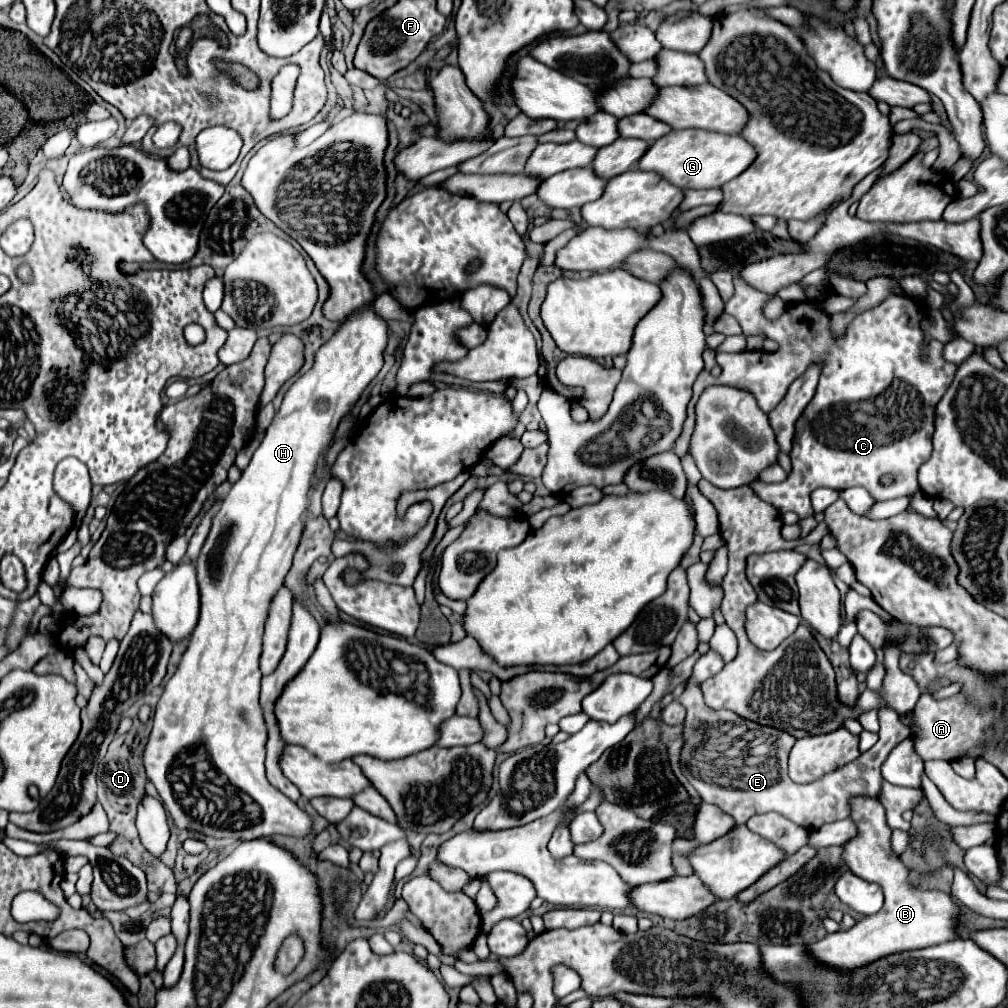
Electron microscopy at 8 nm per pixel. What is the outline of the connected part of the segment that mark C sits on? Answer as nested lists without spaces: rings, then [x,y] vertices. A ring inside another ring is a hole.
[[[734,280],[734,286],[736,292],[724,312],[738,318],[744,334],[766,332],[766,336],[776,340],[780,348],[772,354],[718,352],[716,360],[720,362],[722,372],[720,376],[712,376],[704,368],[698,374],[674,452],[682,458],[689,450],[694,430],[694,404],[698,402],[702,388],[710,384],[734,384],[736,388],[746,388],[754,392],[758,406],[764,412],[772,412],[774,406],[778,406],[786,396],[790,384],[806,372],[810,362],[822,360],[824,368],[816,394],[796,424],[794,446],[790,452],[790,476],[780,484],[754,482],[752,488],[758,496],[762,496],[762,500],[774,504],[780,512],[792,510],[800,518],[812,516],[810,494],[822,486],[838,492],[852,486],[862,486],[878,502],[914,494],[918,490],[918,468],[930,458],[932,452],[934,406],[942,398],[942,392],[950,386],[956,372],[956,366],[942,360],[940,342],[932,340],[924,344],[924,334],[920,330],[924,310],[914,304],[914,314],[910,316],[906,312],[906,296],[888,296],[880,306],[858,316],[846,330],[844,338],[832,340],[828,314],[824,314],[816,304],[792,304],[776,322],[768,322],[762,316],[762,306],[768,296],[738,284],[738,280]],[[886,474],[892,476],[888,486],[880,482]]]

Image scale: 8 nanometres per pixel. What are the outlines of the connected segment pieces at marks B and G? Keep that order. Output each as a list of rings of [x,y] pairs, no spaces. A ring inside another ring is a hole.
[[[854,796],[850,798],[850,816],[856,824],[856,836],[850,838],[842,848],[842,862],[856,876],[868,882],[876,882],[884,890],[884,906],[880,912],[862,918],[850,930],[828,934],[820,942],[810,944],[810,956],[834,968],[858,968],[866,966],[882,956],[934,946],[956,938],[956,916],[958,904],[944,892],[918,890],[908,882],[908,868],[890,850],[890,828],[886,824],[884,806],[878,798]],[[874,872],[874,876],[872,876]]]
[[[698,128],[672,130],[650,144],[638,160],[638,168],[654,172],[678,188],[720,188],[734,176],[742,174],[754,162],[754,148],[740,136],[726,136]]]

